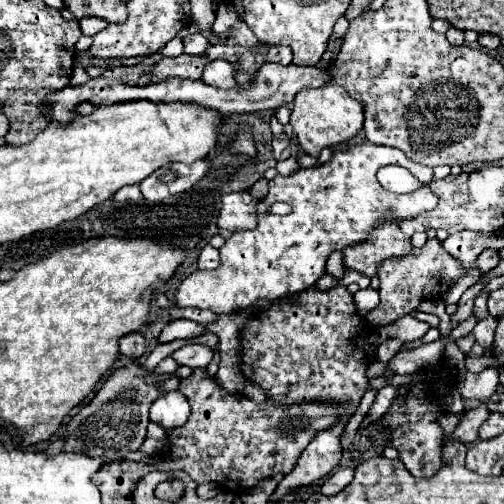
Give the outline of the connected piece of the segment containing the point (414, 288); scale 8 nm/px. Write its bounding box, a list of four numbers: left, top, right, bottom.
[365,238,469,328]

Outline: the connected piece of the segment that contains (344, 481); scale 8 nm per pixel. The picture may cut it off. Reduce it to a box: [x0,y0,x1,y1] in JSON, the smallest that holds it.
[319,466,355,496]

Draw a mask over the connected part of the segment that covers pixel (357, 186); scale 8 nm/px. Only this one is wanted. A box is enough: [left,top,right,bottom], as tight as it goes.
[173,144,439,314]

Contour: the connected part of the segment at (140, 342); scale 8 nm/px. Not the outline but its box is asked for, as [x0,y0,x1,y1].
[119,332,145,358]

